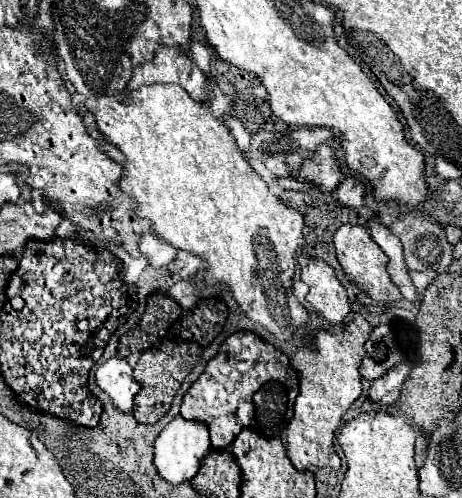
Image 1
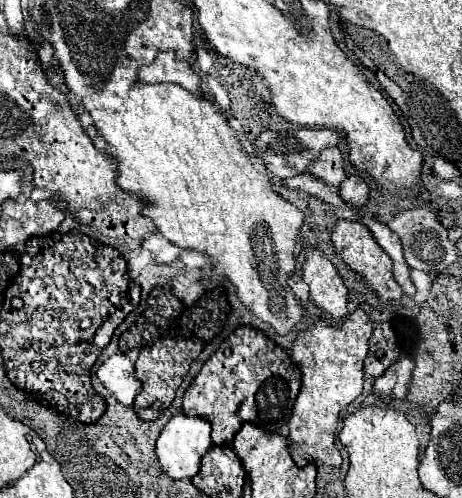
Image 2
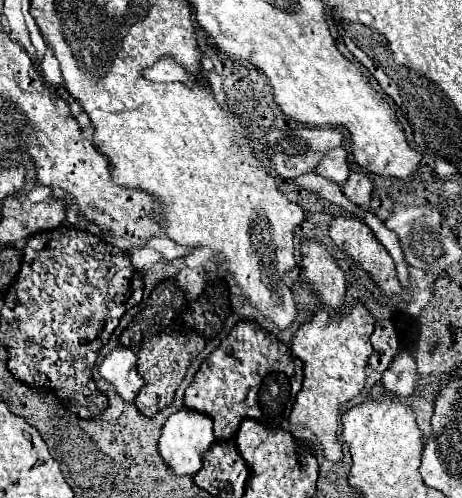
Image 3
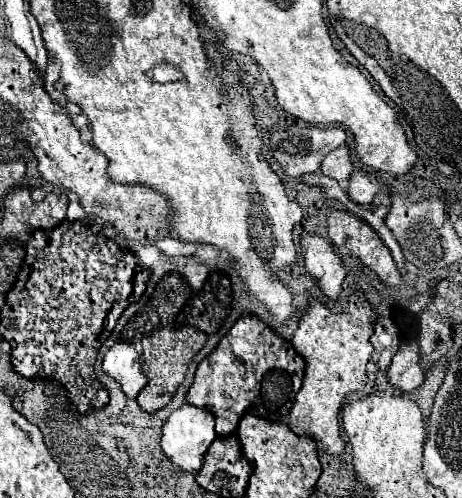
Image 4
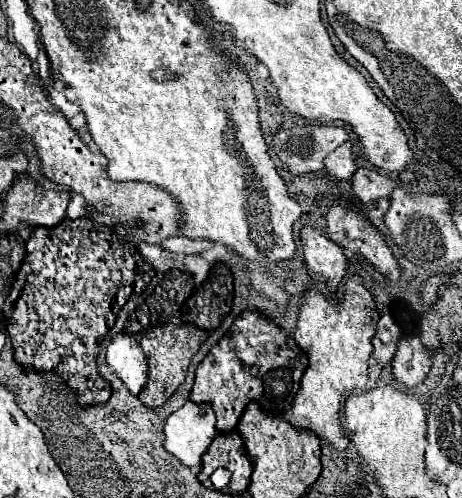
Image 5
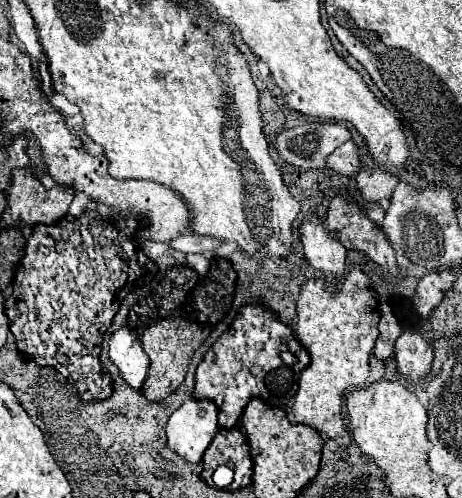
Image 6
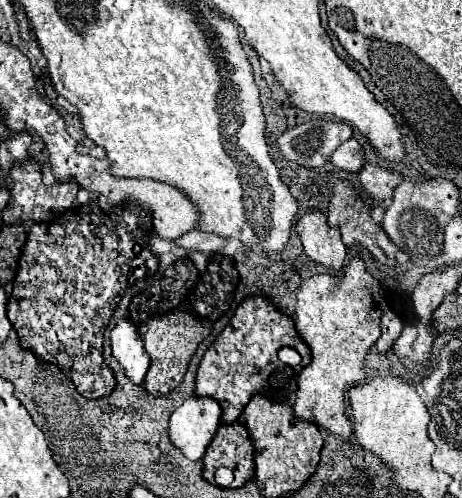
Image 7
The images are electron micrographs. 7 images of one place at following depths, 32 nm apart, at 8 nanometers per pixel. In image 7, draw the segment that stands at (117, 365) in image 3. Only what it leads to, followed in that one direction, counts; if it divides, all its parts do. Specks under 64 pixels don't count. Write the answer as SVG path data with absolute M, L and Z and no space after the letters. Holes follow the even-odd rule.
M126 318L120 320L118 326L112 330L110 348L112 348L112 356L124 368L124 374L128 376L128 380L132 380L132 384L136 386L142 384L150 366L150 358L144 352L140 334L130 320Z

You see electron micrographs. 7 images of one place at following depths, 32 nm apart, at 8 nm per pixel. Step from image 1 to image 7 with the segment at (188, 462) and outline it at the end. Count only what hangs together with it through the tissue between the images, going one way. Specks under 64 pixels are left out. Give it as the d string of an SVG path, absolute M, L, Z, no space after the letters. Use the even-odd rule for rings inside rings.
M192 396L184 400L170 416L170 442L188 456L188 460L200 460L220 426L220 412L220 404L214 398Z

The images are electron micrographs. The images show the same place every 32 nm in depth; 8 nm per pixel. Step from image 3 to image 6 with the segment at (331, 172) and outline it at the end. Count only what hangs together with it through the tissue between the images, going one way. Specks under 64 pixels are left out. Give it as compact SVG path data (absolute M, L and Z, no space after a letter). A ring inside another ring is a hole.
M352 140L344 142L342 146L338 146L326 160L326 166L330 170L334 170L340 176L354 176L360 168L360 160L358 160L358 150L356 144Z

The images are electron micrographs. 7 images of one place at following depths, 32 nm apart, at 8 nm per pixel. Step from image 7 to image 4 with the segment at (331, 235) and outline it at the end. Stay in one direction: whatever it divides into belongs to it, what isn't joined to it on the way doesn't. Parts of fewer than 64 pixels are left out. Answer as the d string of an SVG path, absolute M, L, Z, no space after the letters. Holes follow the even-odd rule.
M302 232L302 254L306 272L316 280L324 296L328 300L338 300L342 292L342 282L346 278L342 258L334 252L328 242L318 238L316 234L306 232Z

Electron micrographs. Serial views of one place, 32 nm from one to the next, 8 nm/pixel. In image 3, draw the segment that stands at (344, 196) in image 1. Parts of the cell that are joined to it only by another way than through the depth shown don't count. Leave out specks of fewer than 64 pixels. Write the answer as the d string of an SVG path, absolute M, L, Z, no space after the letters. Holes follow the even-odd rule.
M352 172L342 186L342 192L352 204L366 206L370 202L370 196L372 196L372 182L366 174Z

